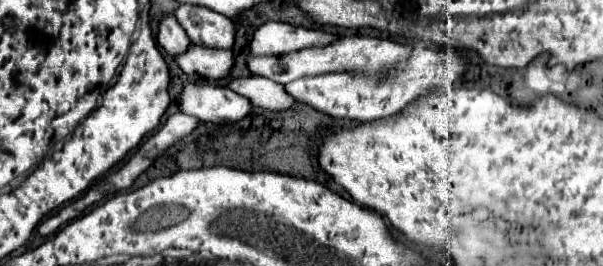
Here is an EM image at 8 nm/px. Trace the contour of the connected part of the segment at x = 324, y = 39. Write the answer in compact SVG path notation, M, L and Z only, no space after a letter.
M267 22L253 34L251 52L253 56L281 56L305 48L327 46L337 38L339 36L327 34L323 30L291 26L283 22Z

